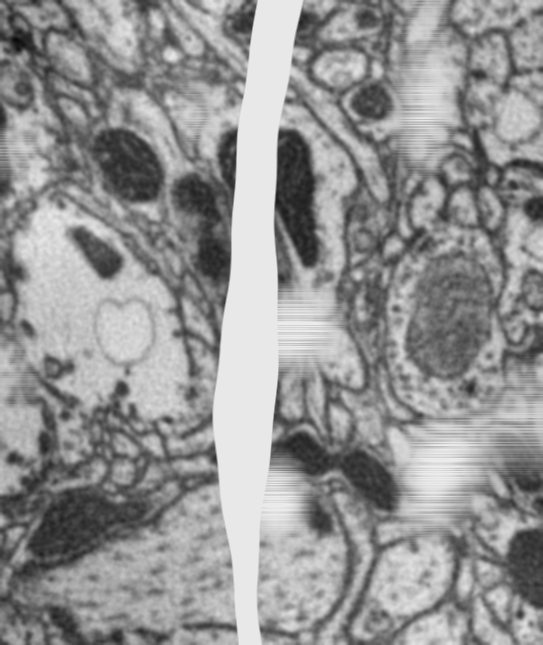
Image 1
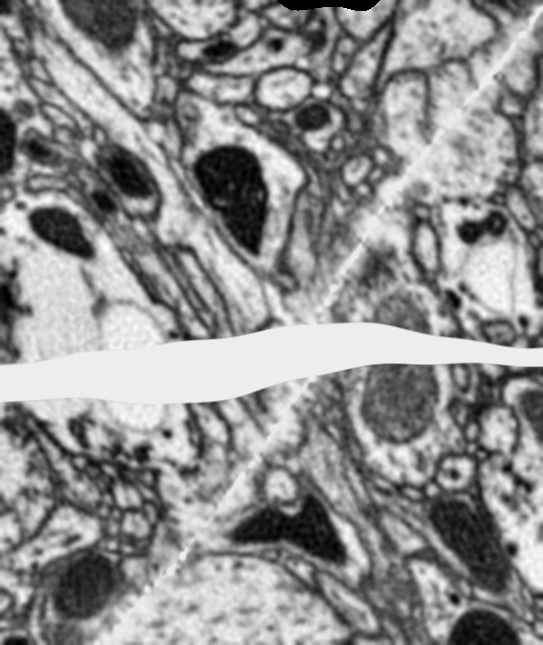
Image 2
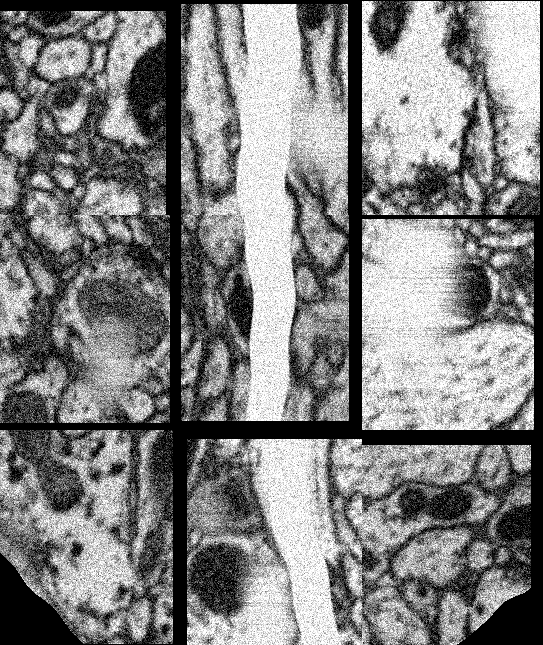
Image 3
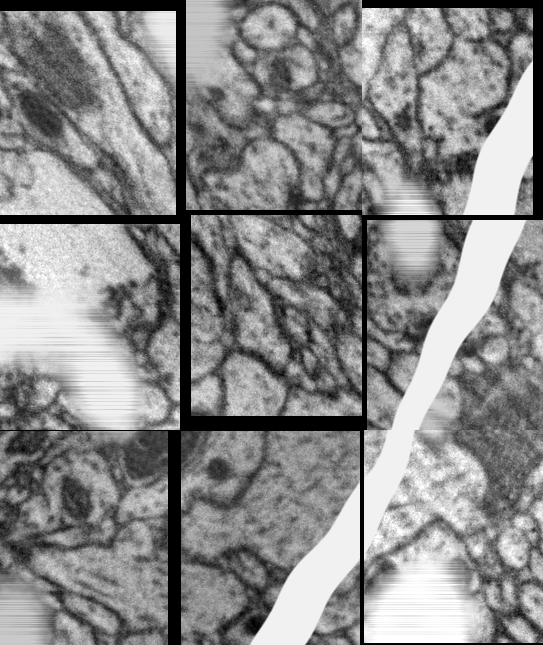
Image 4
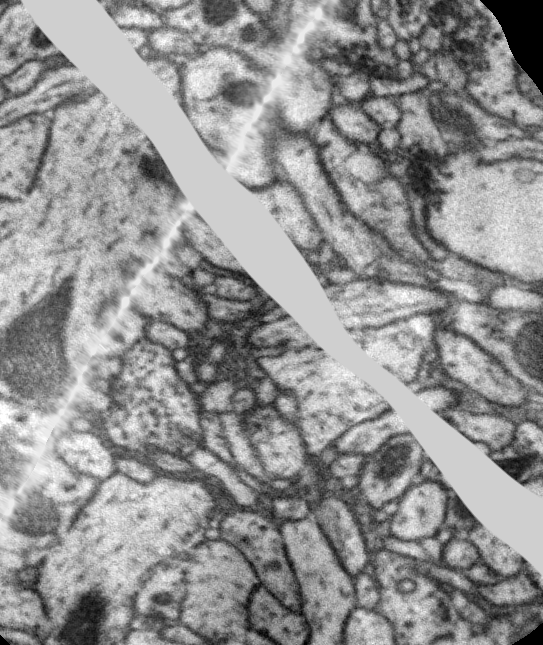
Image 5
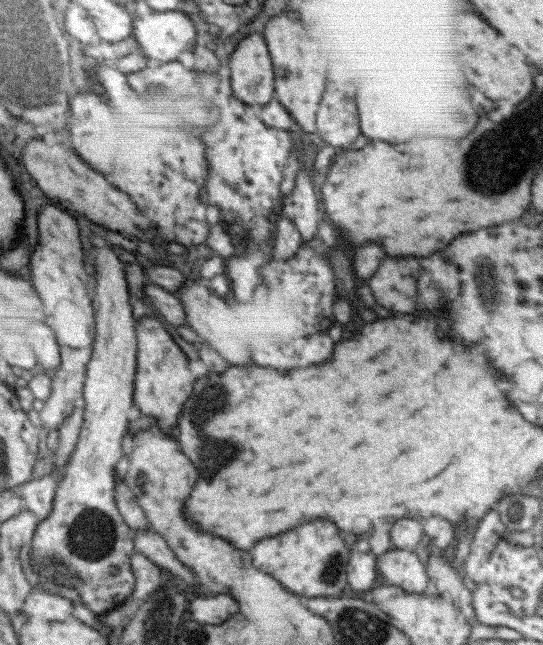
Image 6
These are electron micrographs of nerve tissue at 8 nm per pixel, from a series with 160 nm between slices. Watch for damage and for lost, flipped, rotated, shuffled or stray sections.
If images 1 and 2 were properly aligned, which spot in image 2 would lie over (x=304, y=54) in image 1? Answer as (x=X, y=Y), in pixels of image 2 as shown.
(x=265, y=72)

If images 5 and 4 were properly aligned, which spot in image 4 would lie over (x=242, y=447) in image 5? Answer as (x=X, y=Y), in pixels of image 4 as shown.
(x=355, y=185)

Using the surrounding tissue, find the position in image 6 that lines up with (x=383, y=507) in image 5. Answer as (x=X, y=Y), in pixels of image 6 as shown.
(x=215, y=55)

